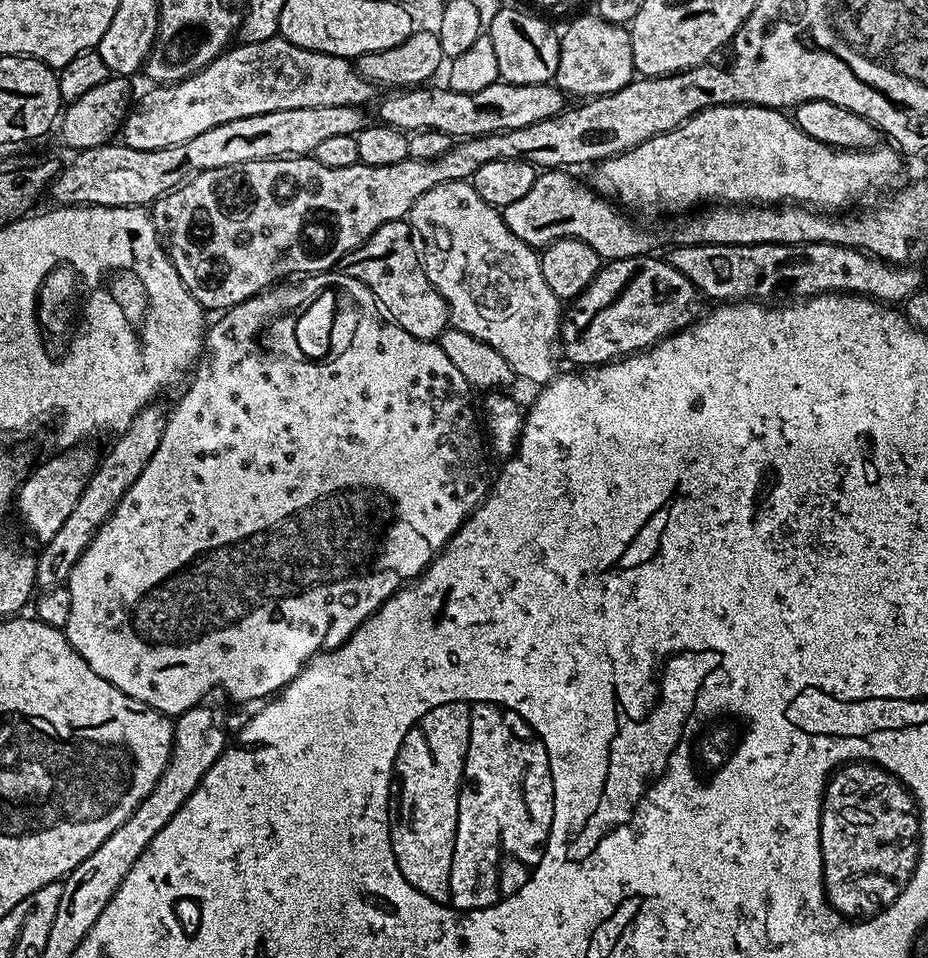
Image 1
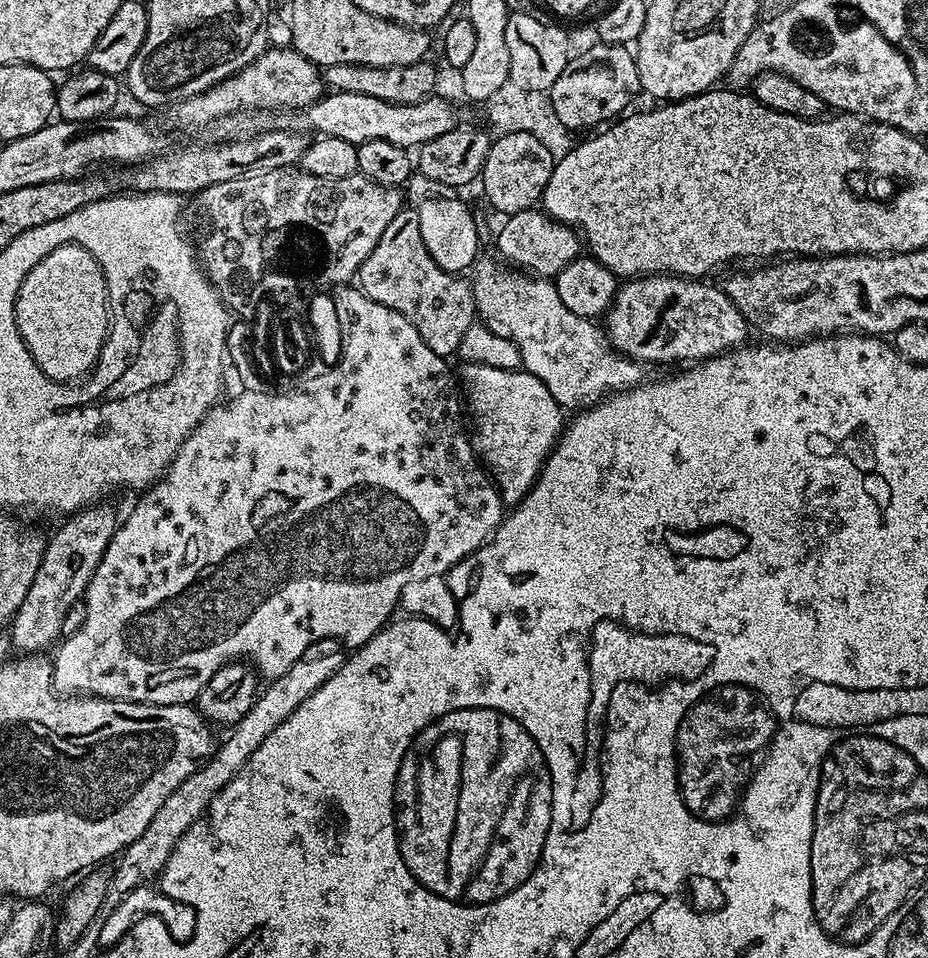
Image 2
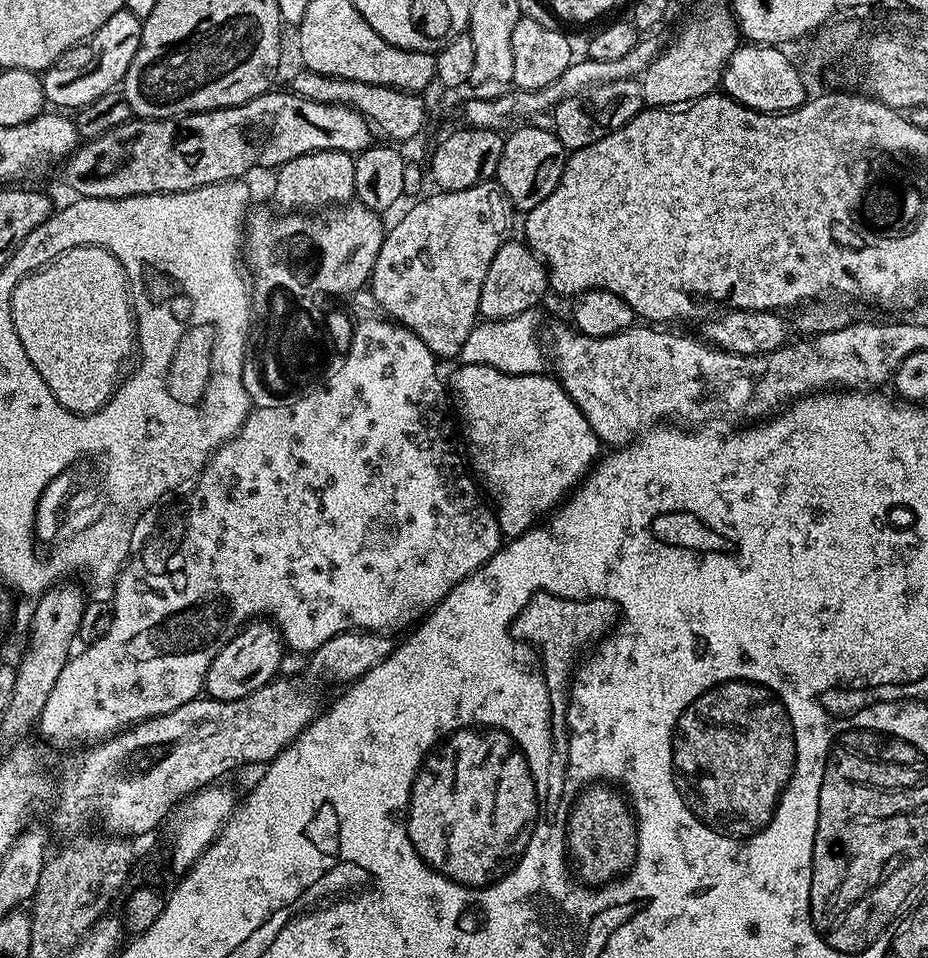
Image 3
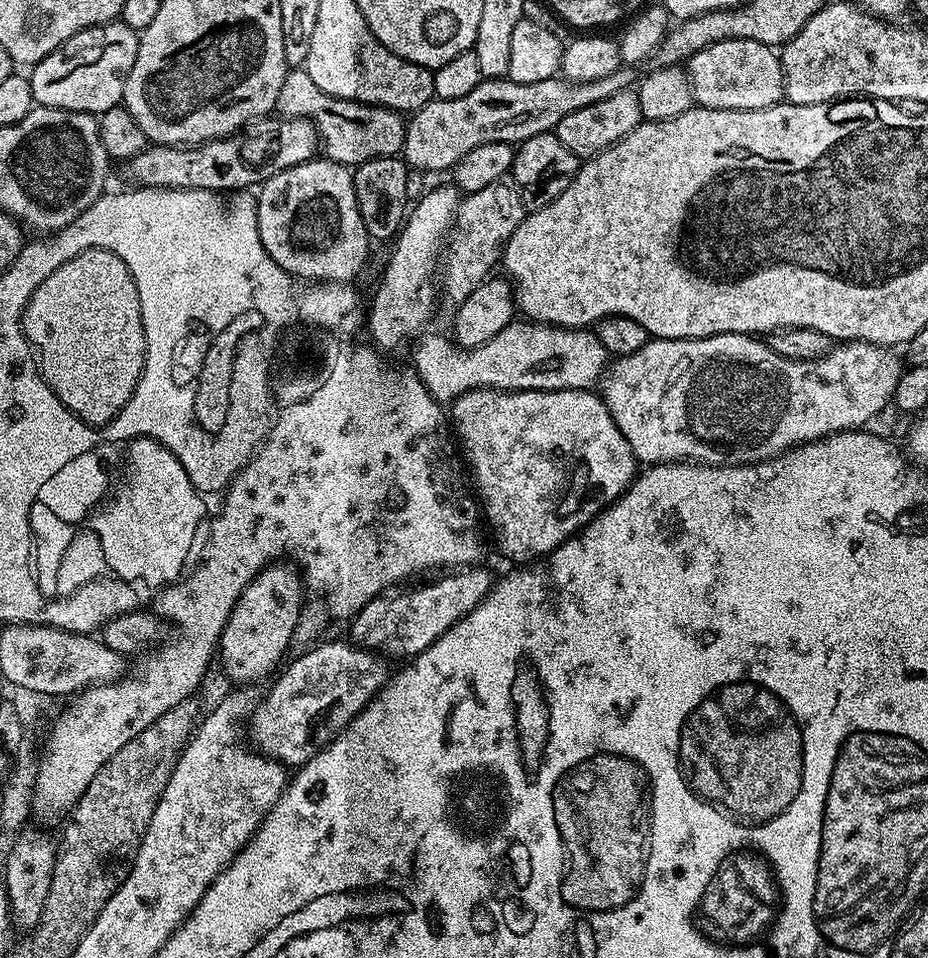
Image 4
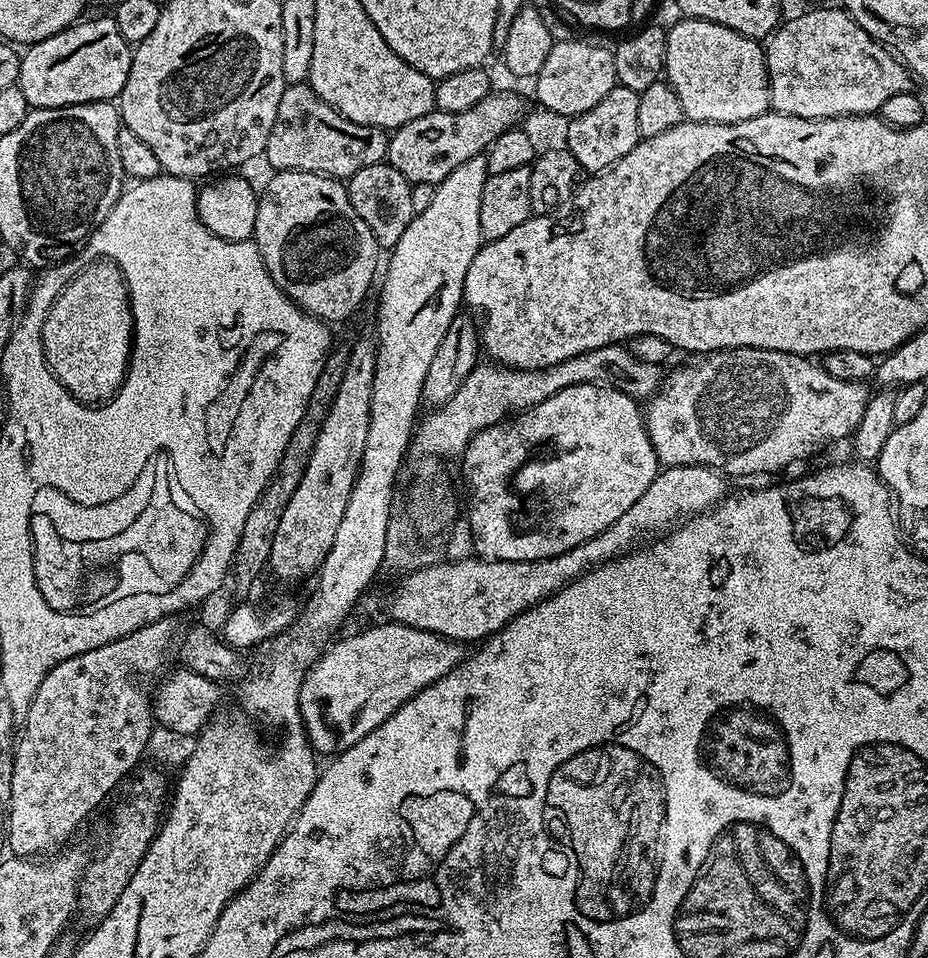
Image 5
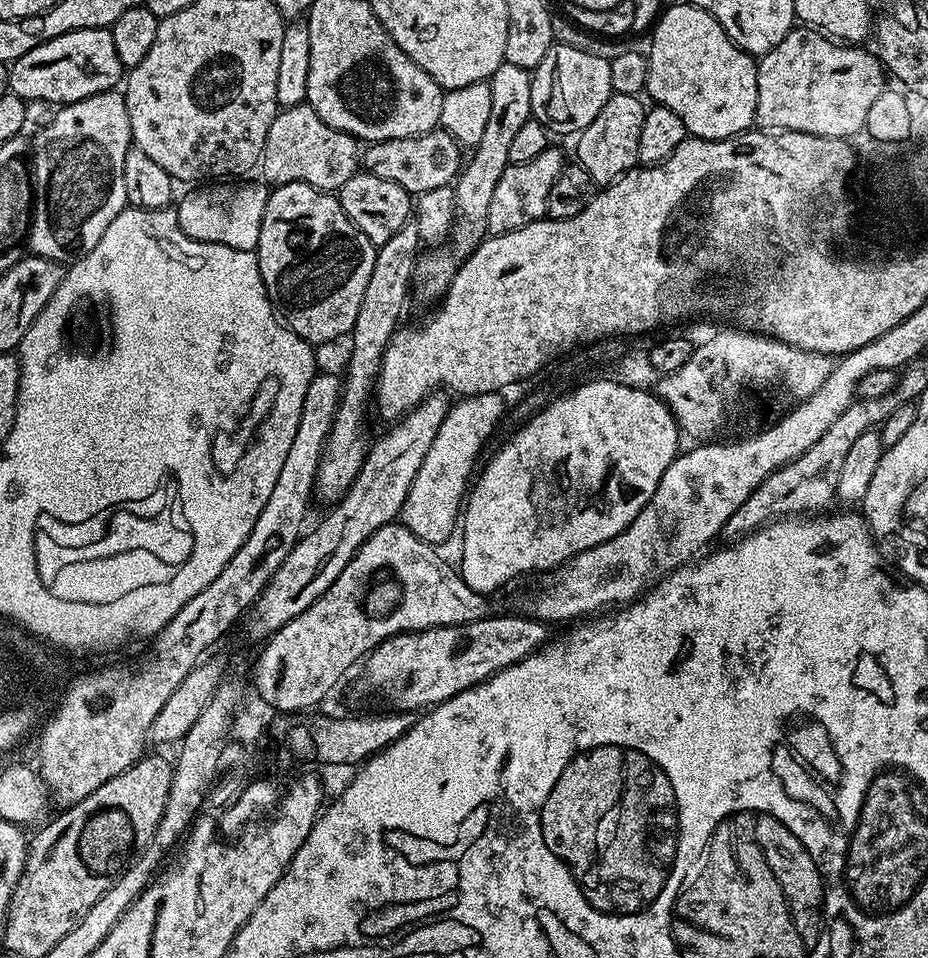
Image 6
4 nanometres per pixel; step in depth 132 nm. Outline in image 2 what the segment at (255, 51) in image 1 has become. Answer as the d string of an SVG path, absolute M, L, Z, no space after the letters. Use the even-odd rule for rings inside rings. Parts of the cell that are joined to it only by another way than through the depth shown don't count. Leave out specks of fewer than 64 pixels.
M271 47L250 66L244 67L210 90L194 94L194 98L186 98L168 105L166 115L176 128L207 129L216 121L235 112L305 108L320 99L325 88L321 69L317 65L312 64L305 56L297 54L291 47Z

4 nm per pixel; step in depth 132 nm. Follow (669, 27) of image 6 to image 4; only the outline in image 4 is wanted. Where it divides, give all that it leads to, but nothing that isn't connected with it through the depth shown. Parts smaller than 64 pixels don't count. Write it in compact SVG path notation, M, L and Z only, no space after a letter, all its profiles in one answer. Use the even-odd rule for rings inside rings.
M723 40L698 50L686 62L692 98L699 107L718 110L758 110L781 103L784 95L784 71L777 49L753 40Z

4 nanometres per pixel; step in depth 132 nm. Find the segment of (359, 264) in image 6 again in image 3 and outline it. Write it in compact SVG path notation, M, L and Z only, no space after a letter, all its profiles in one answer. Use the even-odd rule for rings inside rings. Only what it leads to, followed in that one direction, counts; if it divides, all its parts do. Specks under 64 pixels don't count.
M311 152L302 154L275 169L276 204L280 210L323 210L343 205L356 194L356 162L351 152Z

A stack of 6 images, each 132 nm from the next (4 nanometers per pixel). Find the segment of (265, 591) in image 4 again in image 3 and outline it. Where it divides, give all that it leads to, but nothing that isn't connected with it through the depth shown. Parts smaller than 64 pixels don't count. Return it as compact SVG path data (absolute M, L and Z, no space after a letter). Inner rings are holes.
M257 618L244 625L232 637L230 643L210 662L210 670L204 675L204 688L213 700L237 700L252 696L254 690L271 684L277 679L280 659L286 653L286 645L280 629L268 618Z

